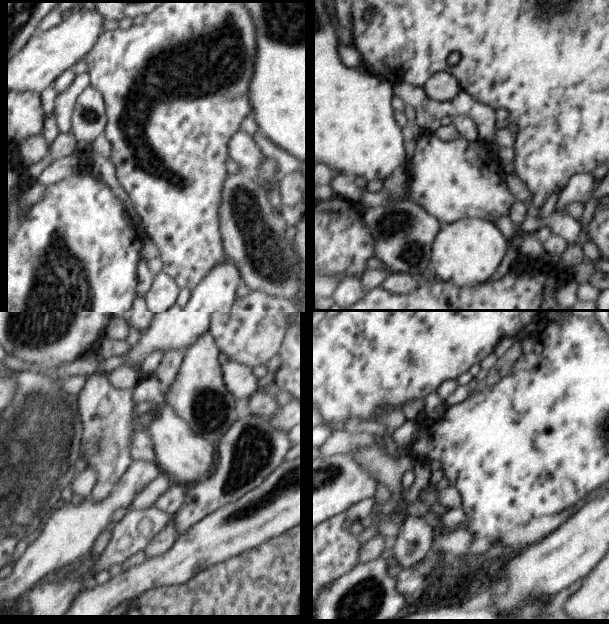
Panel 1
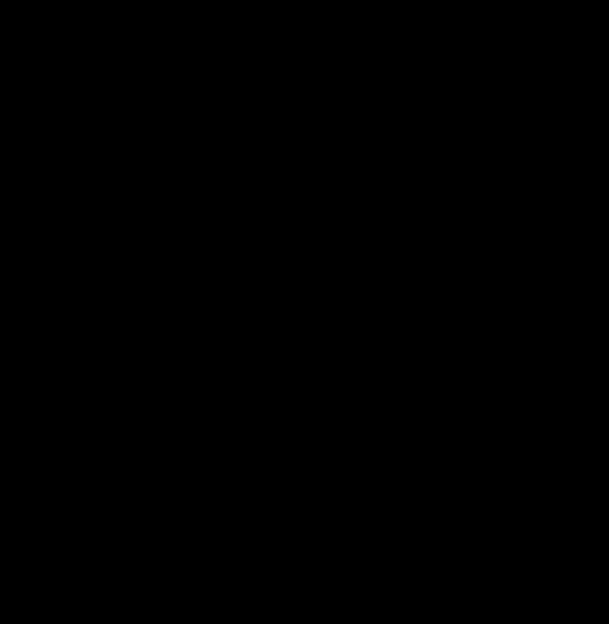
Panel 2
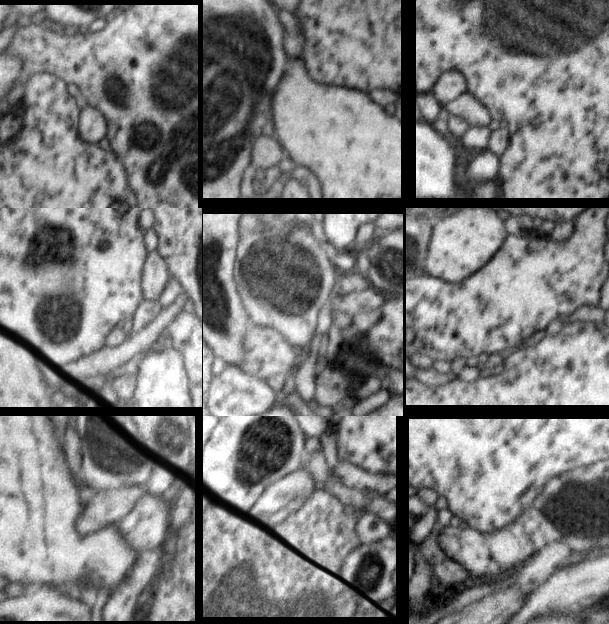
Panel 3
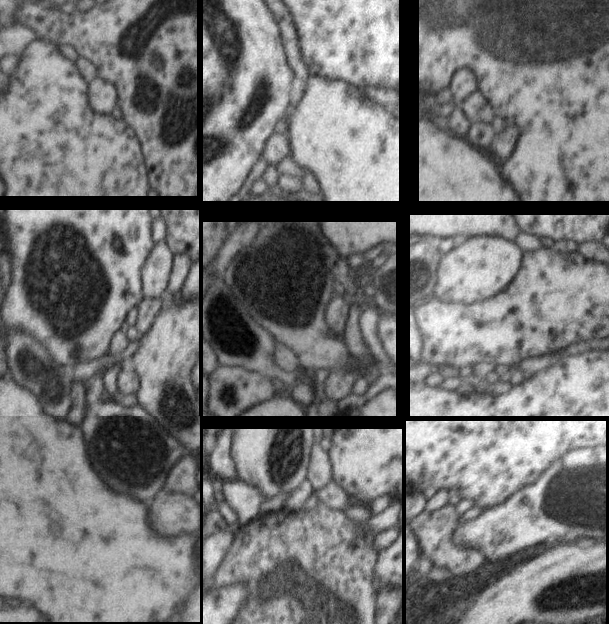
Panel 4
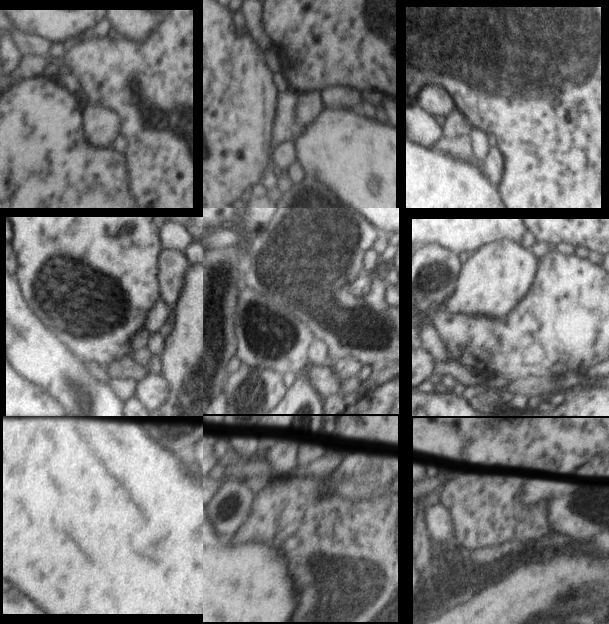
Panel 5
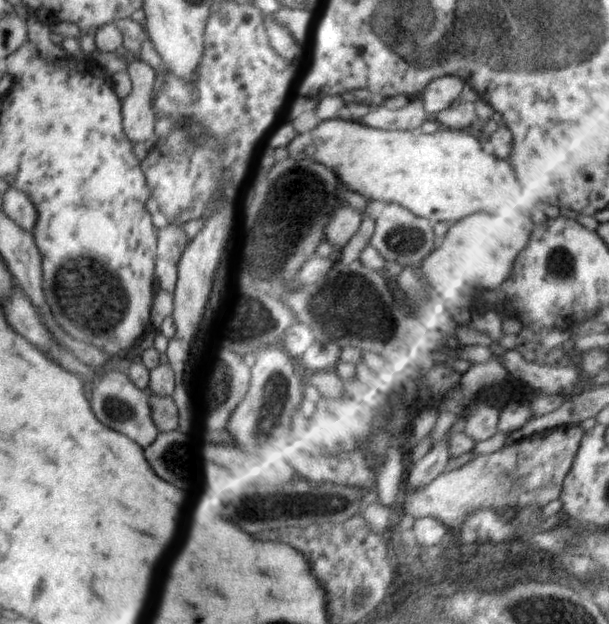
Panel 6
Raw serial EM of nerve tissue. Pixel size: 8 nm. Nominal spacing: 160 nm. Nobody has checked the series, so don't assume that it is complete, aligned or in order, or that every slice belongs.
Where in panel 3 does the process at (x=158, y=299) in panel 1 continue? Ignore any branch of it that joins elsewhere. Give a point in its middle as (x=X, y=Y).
(x=156, y=274)

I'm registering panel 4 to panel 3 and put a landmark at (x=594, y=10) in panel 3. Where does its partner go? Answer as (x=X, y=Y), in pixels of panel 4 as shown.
(x=593, y=10)

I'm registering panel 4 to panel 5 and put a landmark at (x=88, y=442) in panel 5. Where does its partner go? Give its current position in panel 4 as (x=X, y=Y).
(x=79, y=494)

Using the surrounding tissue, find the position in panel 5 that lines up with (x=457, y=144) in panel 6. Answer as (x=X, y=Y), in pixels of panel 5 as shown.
(x=462, y=163)

